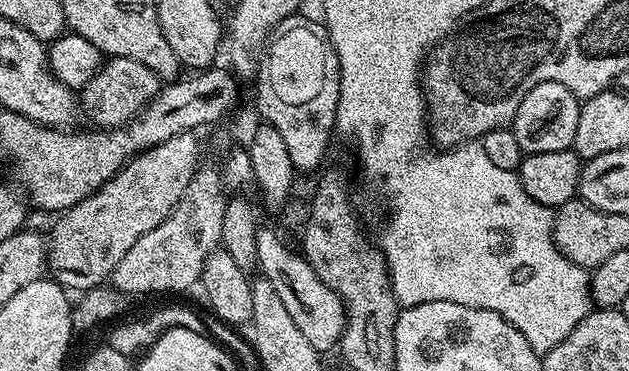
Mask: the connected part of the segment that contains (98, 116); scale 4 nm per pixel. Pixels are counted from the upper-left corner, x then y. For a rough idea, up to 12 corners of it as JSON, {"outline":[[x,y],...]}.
{"outline":[[109,58],[80,91],[98,129],[125,127],[164,86],[148,65]]}

